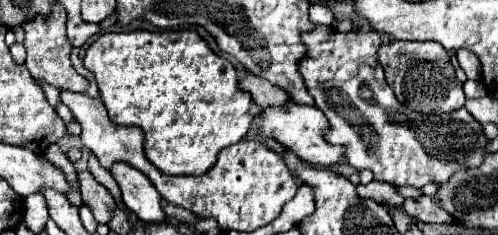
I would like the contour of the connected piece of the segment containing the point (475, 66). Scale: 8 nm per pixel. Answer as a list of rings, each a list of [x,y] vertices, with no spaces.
[[[457,50],[455,52],[455,56],[457,56],[457,60],[459,60],[459,64],[461,64],[461,68],[465,70],[465,74],[467,74],[467,78],[471,78],[471,80],[475,80],[475,78],[479,78],[479,74],[481,74],[481,62],[479,62],[479,58],[473,54],[473,52],[469,52],[469,50]]]

